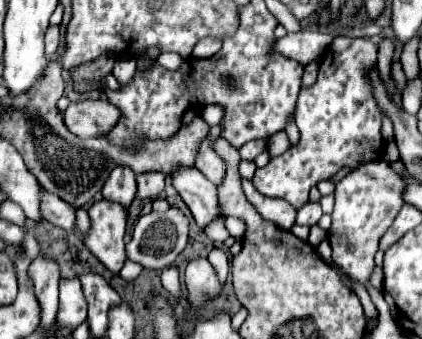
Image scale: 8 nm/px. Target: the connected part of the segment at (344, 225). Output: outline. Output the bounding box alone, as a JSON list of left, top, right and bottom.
[329,160,405,284]

